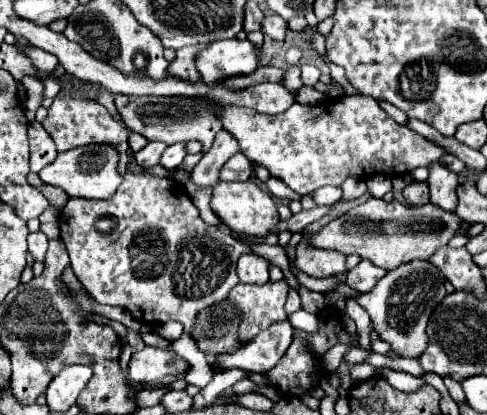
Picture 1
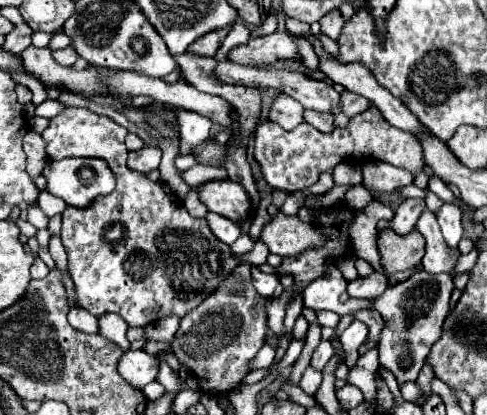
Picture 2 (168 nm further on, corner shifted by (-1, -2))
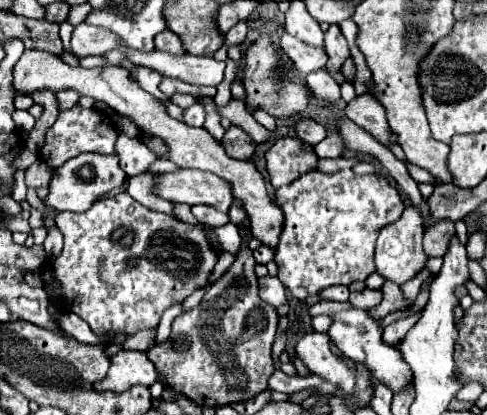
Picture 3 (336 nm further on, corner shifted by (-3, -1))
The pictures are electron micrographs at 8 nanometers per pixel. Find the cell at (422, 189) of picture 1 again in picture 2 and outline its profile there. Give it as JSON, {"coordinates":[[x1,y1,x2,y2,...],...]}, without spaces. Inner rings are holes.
{"coordinates":[[405,199,391,221,379,221,377,223,377,231,385,231,391,229,397,235,409,235,415,229,415,223,421,215,421,211,425,209,425,201,423,199]]}

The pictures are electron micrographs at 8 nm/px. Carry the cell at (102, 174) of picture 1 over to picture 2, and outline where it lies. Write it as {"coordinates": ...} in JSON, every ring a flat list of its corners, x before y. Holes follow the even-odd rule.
{"coordinates":[[69,157,61,161,51,161,45,165,43,175,47,179,47,191,51,191,51,195,55,197,61,197,71,207,87,207,95,197,107,195,115,189,115,175,101,159]]}

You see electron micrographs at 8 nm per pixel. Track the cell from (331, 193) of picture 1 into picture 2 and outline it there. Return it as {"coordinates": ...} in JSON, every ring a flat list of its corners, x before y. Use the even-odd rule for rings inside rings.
{"coordinates":[[355,185,347,191,347,195,343,197,343,203,359,211,365,207,365,203,371,203,371,193,363,185]]}

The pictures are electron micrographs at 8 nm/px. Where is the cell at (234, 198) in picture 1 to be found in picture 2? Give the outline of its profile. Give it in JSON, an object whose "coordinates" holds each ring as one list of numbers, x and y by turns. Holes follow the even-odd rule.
{"coordinates":[[221,179,221,181,207,181,199,187,201,187,199,199,209,211,223,215,235,223,239,223,243,217,249,215,251,201,239,183,231,179]]}

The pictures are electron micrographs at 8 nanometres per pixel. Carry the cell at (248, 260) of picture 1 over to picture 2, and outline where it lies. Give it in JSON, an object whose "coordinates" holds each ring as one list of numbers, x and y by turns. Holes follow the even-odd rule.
{"coordinates":[[257,267,251,269,251,275,253,275,253,285,255,285,257,293,259,293,261,297,273,297,275,287,277,287,277,283,279,283,277,275,265,275,265,273,261,273]]}

